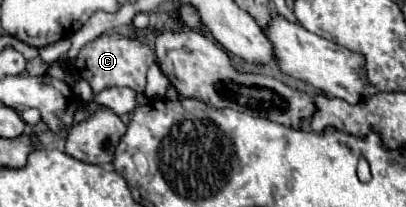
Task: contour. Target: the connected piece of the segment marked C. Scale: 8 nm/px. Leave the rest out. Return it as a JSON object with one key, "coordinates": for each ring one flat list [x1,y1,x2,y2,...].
{"coordinates":[[102,35,96,41,84,45,80,49,78,59,70,65,74,65,72,71,76,77,82,77,92,85,94,93,100,93,108,87,130,87,136,93,144,93,146,71,150,65,154,65,154,53,148,45,136,39,126,39,120,35]]}

